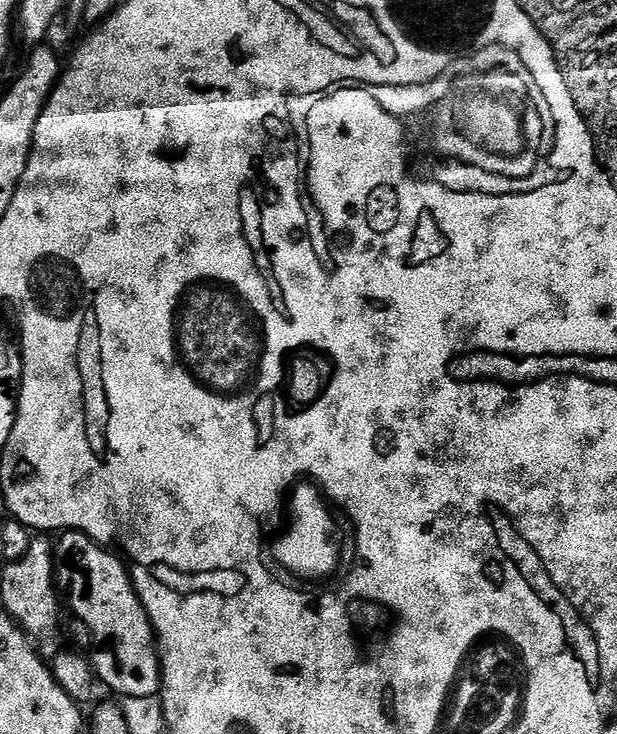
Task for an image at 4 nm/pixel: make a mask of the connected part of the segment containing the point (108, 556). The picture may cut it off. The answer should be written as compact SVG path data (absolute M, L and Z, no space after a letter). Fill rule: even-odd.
M68 530L60 538L54 544L58 584L63 591L64 588L68 591L67 607L68 604L72 607L73 614L92 635L90 659L95 679L104 684L109 693L117 692L120 698L159 697L160 658L156 633L132 584L129 565L115 551L97 544L82 532Z

